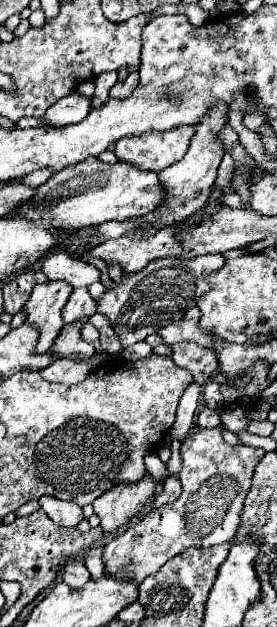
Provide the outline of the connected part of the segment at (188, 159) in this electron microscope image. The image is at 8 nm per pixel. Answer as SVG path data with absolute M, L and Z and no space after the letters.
M217 104L217 106L201 120L201 124L197 124L197 132L195 132L195 136L193 136L193 140L191 140L191 144L189 144L189 150L187 150L187 154L183 156L183 160L171 164L169 168L165 168L165 170L159 174L161 186L163 186L163 188L169 188L169 190L167 190L167 192L169 192L169 202L165 202L165 204L159 208L161 218L159 218L157 222L153 222L153 224L147 224L147 222L145 222L145 224L141 224L141 226L137 226L137 228L147 230L147 232L153 234L157 228L163 228L165 224L173 224L173 222L177 222L177 220L185 220L185 218L189 218L195 210L199 210L199 208L205 206L205 202L207 202L207 198L209 198L209 194L211 194L211 186L213 186L215 176L217 176L219 162L221 162L221 158L223 158L223 154L225 154L223 146L215 140L217 132L221 130L221 126L223 126L225 122L227 122L227 106L225 106L225 104Z

